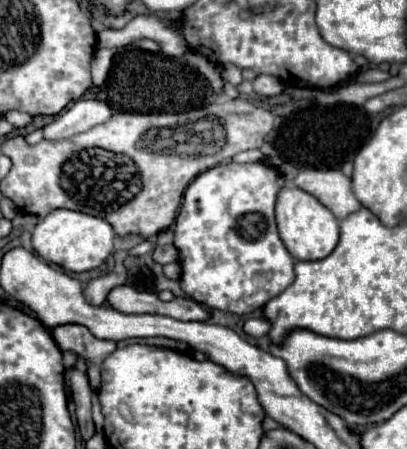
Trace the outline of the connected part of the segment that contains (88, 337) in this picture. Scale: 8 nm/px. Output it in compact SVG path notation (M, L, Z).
M82 325L54 327L54 341L62 351L74 351L88 365L88 379L94 391L100 389L100 365L116 349L116 341L100 341Z

